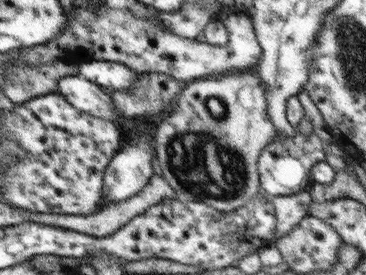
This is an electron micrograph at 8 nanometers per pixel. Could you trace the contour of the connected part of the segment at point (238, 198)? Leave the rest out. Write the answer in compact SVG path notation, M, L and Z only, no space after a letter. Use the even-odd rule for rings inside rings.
M257 70L195 80L190 84L187 82L174 110L158 123L153 138L161 174L178 194L178 199L203 202L220 211L232 211L259 192L258 159L264 147L274 141L276 129L266 112L268 104L264 91L266 86L262 84Z

